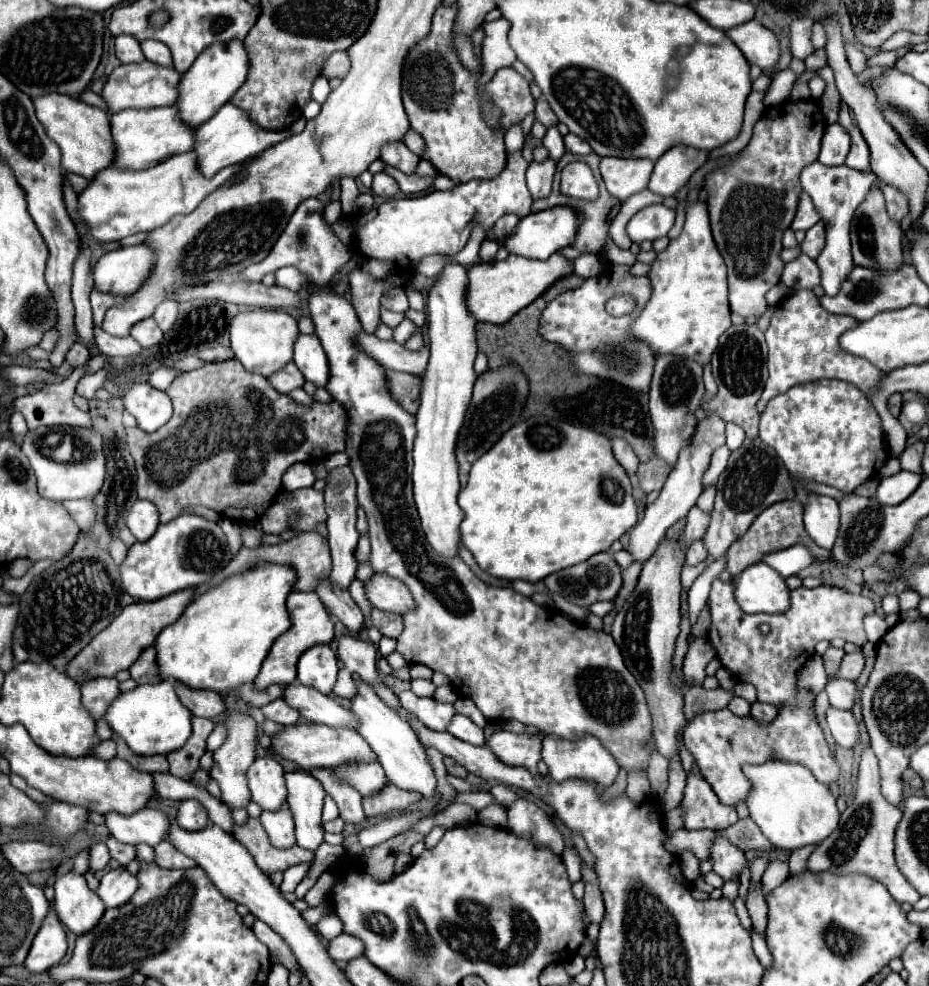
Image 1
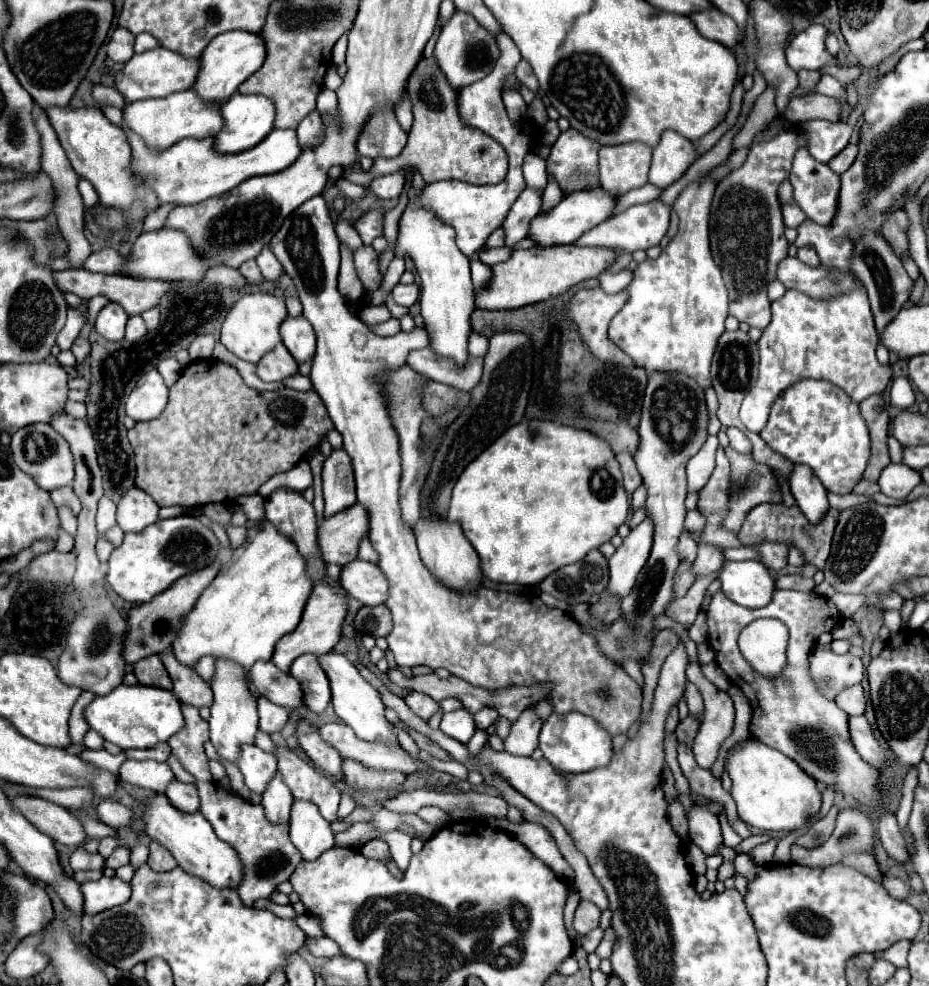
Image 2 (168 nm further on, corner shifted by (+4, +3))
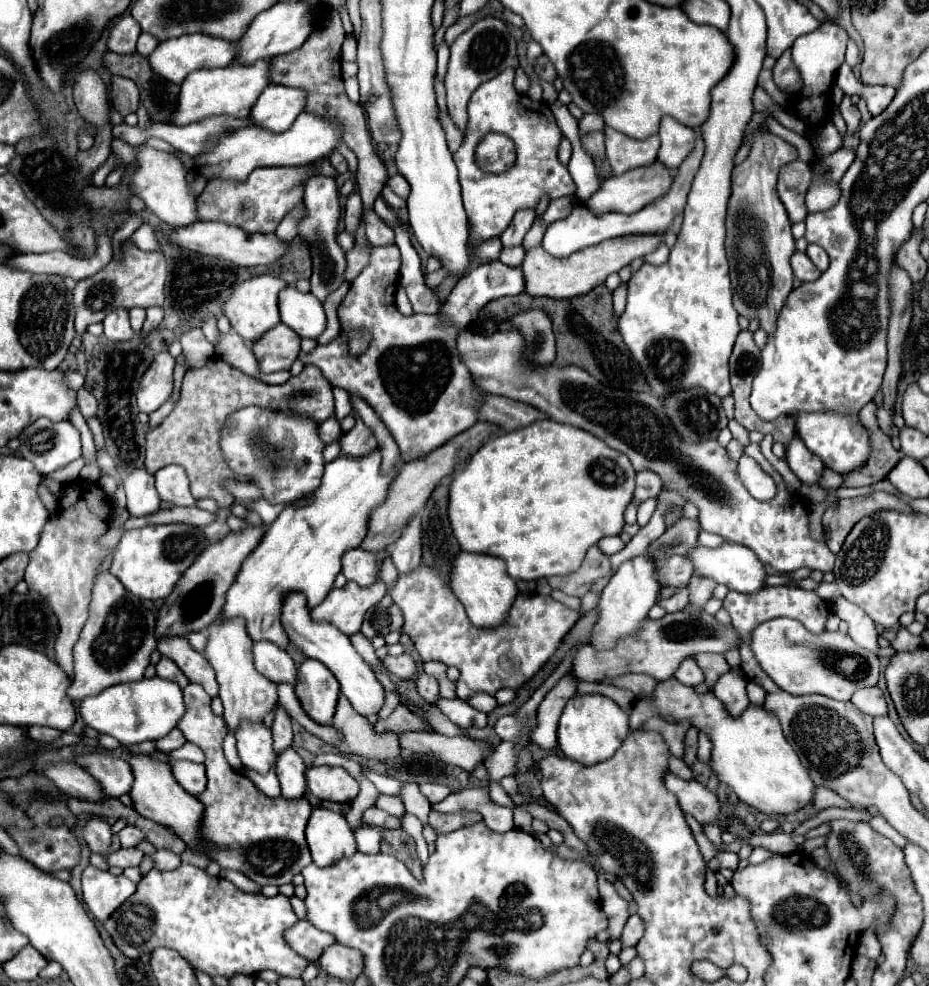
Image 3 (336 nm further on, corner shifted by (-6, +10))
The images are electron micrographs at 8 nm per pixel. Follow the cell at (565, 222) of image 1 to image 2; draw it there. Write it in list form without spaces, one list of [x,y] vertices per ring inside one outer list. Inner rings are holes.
[[[603,188],[573,192],[573,194],[565,196],[551,212],[545,212],[545,214],[539,214],[537,218],[533,218],[529,236],[533,236],[533,240],[537,240],[539,246],[573,244],[581,234],[585,234],[593,226],[605,222],[611,216],[615,206],[617,206],[617,196],[605,192]]]

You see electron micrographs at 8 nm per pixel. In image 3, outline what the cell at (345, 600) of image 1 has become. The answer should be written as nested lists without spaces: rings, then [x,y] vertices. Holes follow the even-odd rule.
[[[245,407],[227,419],[221,431],[221,449],[231,471],[259,485],[263,491],[263,497],[269,503],[289,503],[289,499],[303,499],[311,495],[321,483],[323,465],[325,465],[321,453],[325,445],[319,439],[317,427],[319,425],[315,425],[315,421],[309,421],[307,417],[287,417],[283,413],[273,413],[259,407]]]

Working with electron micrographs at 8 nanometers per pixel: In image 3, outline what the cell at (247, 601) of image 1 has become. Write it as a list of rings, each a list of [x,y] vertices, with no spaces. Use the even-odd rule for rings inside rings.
[[[379,449],[367,457],[337,457],[327,463],[321,485],[313,493],[313,501],[307,507],[285,507],[265,529],[259,545],[241,563],[241,569],[227,591],[221,619],[243,617],[247,635],[253,641],[271,641],[285,649],[289,637],[281,625],[283,597],[289,593],[303,593],[307,609],[313,609],[327,597],[335,575],[341,571],[343,553],[359,547],[367,531],[369,511],[383,503],[387,487],[397,475],[397,471],[381,475],[379,465]]]

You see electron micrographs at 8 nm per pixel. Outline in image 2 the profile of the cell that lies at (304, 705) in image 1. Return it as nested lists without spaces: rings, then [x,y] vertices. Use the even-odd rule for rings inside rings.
[[[257,660],[249,668],[249,680],[255,684],[257,694],[269,698],[275,704],[287,710],[301,706],[301,688],[297,680],[291,674],[281,672],[273,662]]]

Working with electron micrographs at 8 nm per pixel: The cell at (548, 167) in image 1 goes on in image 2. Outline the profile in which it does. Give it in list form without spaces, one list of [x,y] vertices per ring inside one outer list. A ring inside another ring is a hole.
[[[531,188],[523,190],[503,222],[505,246],[515,248],[517,242],[527,238],[529,222],[539,214],[539,210],[541,210],[541,192]]]

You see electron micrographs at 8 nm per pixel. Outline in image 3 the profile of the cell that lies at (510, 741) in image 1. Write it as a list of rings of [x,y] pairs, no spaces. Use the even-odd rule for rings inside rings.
[[[571,677],[559,679],[559,683],[545,695],[537,709],[535,727],[529,733],[529,741],[541,749],[553,749],[557,745],[557,721],[569,697],[575,695],[577,683]]]

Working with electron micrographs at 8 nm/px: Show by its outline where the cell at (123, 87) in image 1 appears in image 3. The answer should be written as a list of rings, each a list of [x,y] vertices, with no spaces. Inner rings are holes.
[[[193,33],[193,35],[181,35],[177,39],[171,41],[163,41],[157,45],[157,49],[147,57],[153,73],[157,73],[159,77],[181,85],[183,79],[191,73],[191,71],[199,71],[199,69],[215,69],[215,67],[227,67],[231,65],[231,61],[235,59],[235,43],[231,41],[223,41],[219,37],[207,37],[205,33]]]

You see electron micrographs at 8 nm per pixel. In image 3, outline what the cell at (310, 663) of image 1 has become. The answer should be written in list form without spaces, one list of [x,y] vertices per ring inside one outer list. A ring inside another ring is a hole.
[[[305,659],[301,663],[295,693],[303,709],[315,721],[331,723],[337,707],[339,683],[335,681],[335,675],[325,665],[321,665],[321,661]]]

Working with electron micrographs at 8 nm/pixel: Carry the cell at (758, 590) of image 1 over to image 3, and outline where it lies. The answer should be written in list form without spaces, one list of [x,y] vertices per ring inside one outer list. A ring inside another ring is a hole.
[[[723,543],[723,545],[717,547],[717,549],[707,549],[707,547],[697,545],[697,547],[689,553],[689,557],[691,557],[693,565],[695,565],[695,573],[697,573],[697,575],[715,579],[717,583],[727,585],[731,591],[737,591],[737,593],[757,593],[759,589],[767,587],[767,585],[765,585],[765,579],[767,579],[765,565],[755,557],[755,553],[751,553],[751,549],[747,549],[747,547],[743,547],[743,545]]]

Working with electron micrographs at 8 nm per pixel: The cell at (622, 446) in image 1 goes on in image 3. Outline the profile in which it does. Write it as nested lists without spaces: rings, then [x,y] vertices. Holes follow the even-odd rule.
[[[649,469],[639,471],[635,481],[637,481],[637,485],[635,485],[635,499],[637,501],[645,501],[649,497],[657,497],[661,487],[663,487],[663,483],[659,481],[659,475],[649,471]]]

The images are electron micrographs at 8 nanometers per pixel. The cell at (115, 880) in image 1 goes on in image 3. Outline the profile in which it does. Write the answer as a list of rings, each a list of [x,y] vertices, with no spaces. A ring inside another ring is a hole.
[[[89,865],[83,871],[83,899],[91,915],[99,921],[105,921],[127,897],[135,893],[135,883],[125,875],[111,875]]]

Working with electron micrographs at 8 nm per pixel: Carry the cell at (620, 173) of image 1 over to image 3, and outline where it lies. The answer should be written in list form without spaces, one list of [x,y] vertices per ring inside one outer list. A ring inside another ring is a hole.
[[[605,127],[605,147],[613,175],[623,175],[629,169],[649,165],[657,159],[659,137],[651,135],[649,139],[635,141],[615,129]]]

